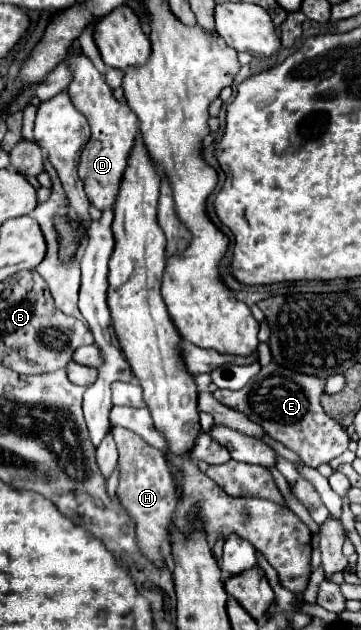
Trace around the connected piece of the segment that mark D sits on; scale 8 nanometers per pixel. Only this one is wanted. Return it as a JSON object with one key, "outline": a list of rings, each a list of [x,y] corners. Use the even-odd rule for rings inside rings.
{"outline":[[[78,55],[70,61],[70,67],[74,71],[74,79],[68,87],[68,93],[72,97],[72,103],[76,109],[88,119],[92,137],[90,143],[84,147],[80,165],[78,165],[78,175],[84,183],[84,191],[88,195],[88,201],[104,211],[110,209],[116,203],[120,183],[124,177],[124,171],[128,167],[128,155],[134,149],[134,141],[138,137],[138,117],[130,111],[128,105],[122,105],[114,99],[112,89],[106,85],[104,77],[96,71],[96,67],[86,59],[84,55]]]}

